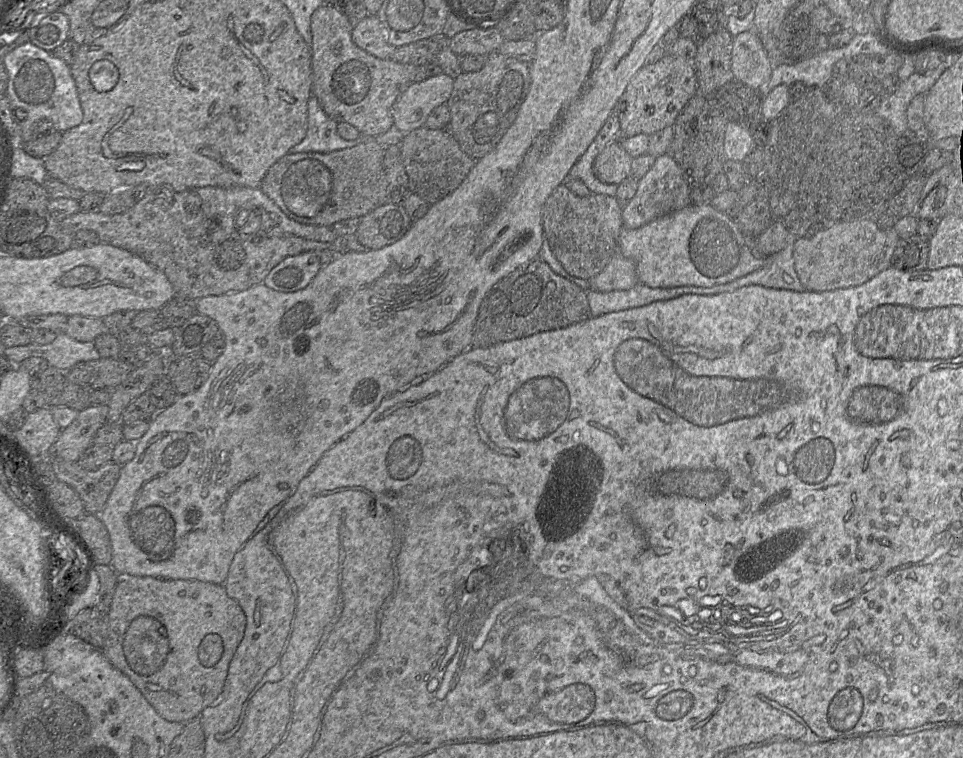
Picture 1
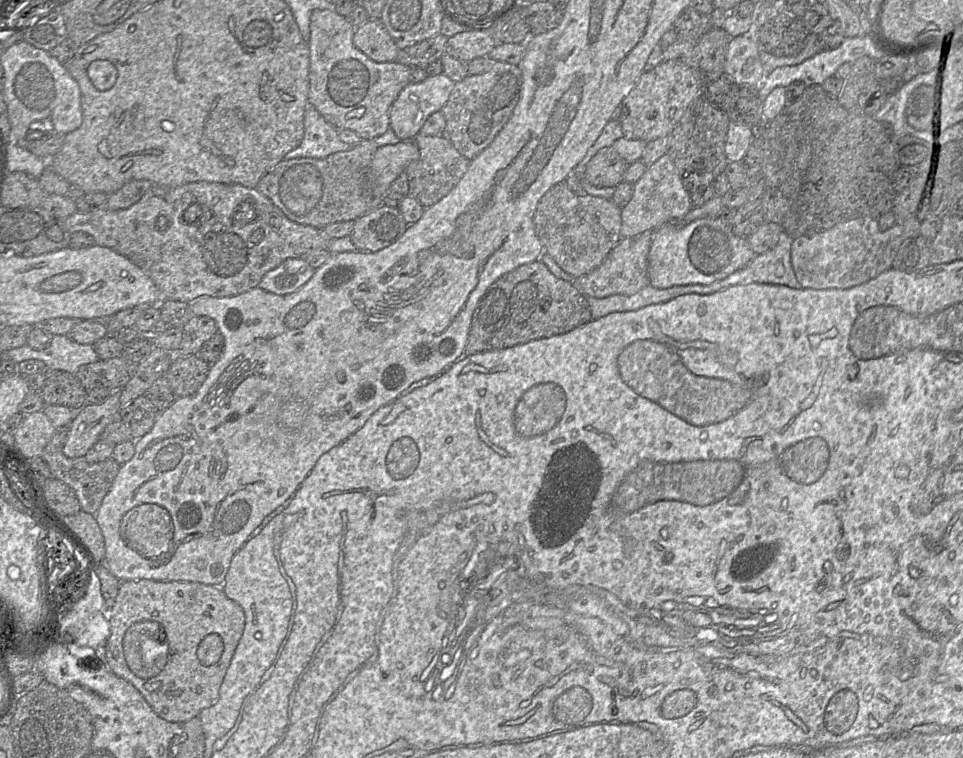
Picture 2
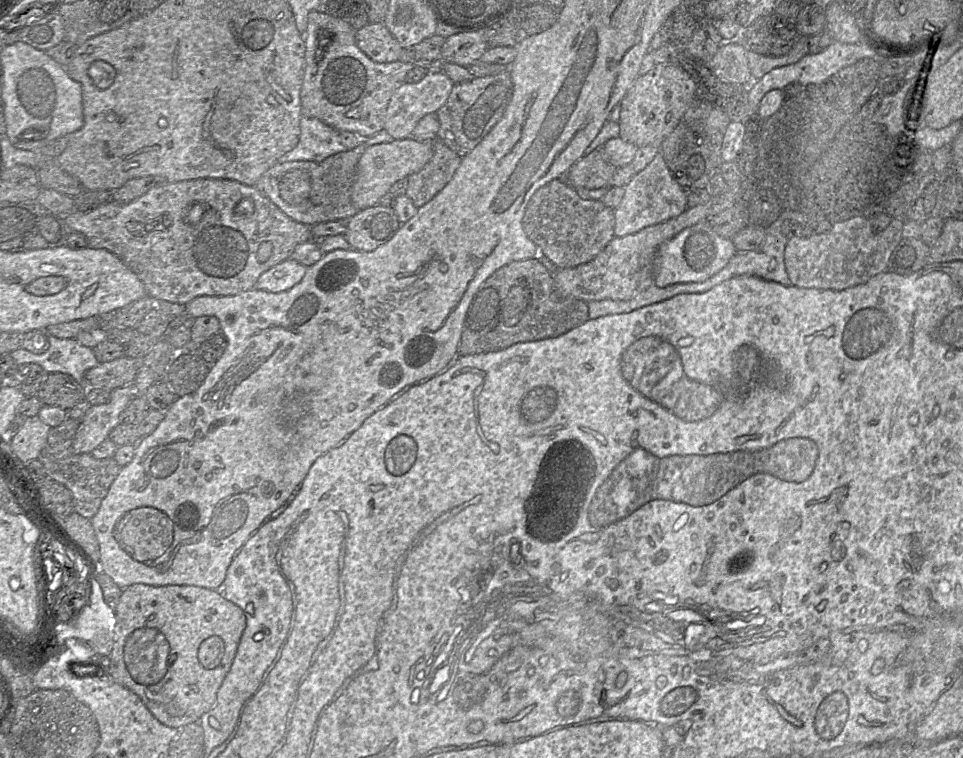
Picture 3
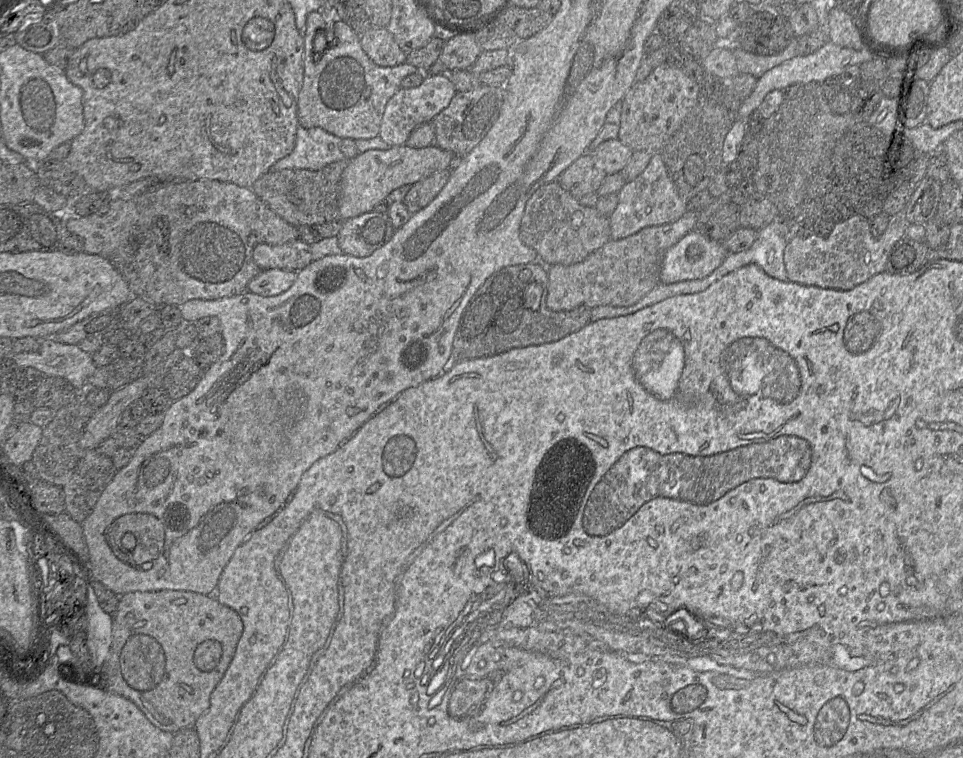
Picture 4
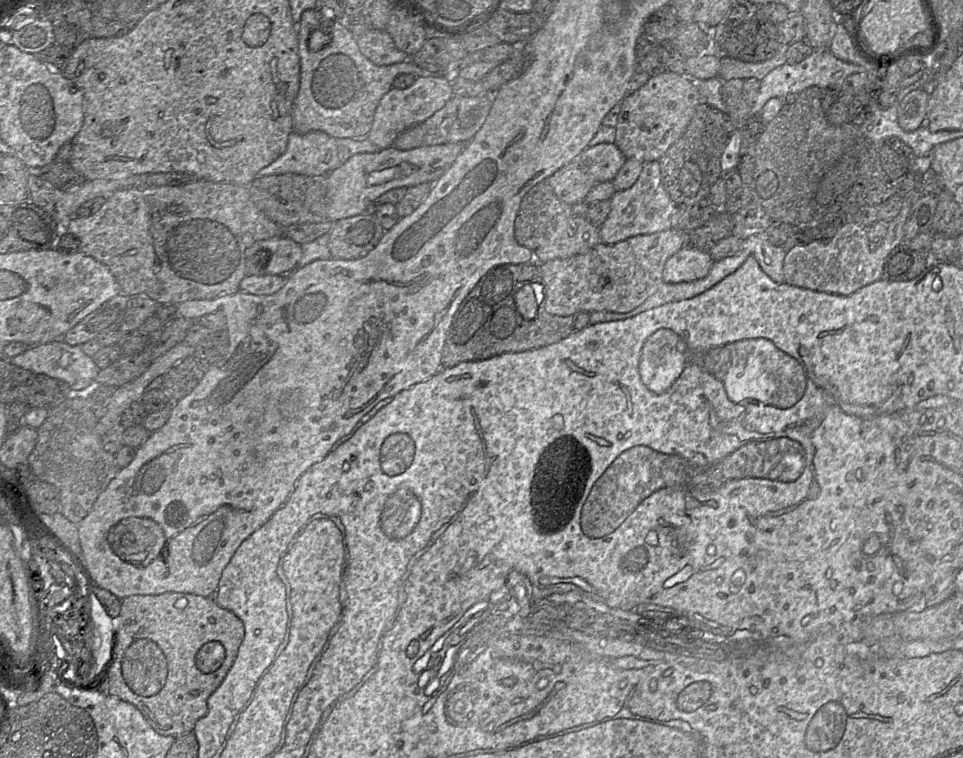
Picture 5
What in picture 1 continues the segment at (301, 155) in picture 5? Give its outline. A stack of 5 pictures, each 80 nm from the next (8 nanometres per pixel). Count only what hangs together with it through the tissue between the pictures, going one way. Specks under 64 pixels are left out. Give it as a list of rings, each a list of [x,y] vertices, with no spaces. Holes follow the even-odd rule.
[[[311,95],[308,101],[308,128],[304,139],[292,147],[288,153],[319,152],[329,153],[335,150],[351,148],[377,136],[360,135],[355,140],[346,140],[337,132],[335,119],[326,114],[317,98]]]

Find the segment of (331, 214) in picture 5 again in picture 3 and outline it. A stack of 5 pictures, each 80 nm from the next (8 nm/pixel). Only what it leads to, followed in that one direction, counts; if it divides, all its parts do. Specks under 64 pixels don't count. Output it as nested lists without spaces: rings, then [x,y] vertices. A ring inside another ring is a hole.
[[[409,137],[367,147],[357,165],[351,193],[353,205],[361,211],[378,204],[395,182],[420,171],[432,158],[433,142]]]

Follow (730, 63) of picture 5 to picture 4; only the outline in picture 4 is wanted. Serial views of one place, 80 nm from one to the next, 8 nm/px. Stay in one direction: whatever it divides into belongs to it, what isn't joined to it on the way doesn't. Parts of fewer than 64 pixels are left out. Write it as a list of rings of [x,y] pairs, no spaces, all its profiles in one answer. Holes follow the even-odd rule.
[[[794,38],[788,46],[777,55],[760,56],[741,48],[733,48],[732,51],[737,62],[739,73],[750,74],[758,79],[773,67],[797,56],[797,38]]]

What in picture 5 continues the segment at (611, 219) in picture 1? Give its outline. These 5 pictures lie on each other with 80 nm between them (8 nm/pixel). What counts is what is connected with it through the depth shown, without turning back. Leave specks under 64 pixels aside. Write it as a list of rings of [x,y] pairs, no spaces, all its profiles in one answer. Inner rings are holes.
[[[545,182],[536,184],[523,197],[514,223],[514,235],[518,244],[531,250],[532,263],[534,259],[539,263],[546,263],[554,259],[570,258],[586,253],[601,242],[599,228],[585,217],[575,215],[572,206],[558,199],[552,188]]]

